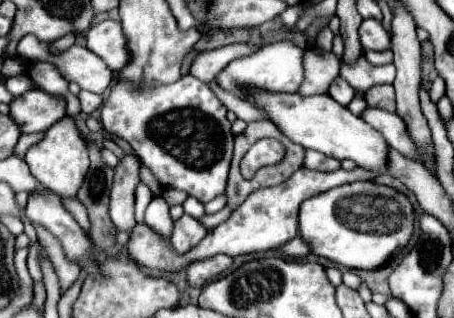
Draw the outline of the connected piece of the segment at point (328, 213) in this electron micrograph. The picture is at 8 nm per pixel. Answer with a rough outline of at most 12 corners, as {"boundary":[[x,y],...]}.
{"boundary":[[356,181],[310,197],[312,253],[372,271],[408,245],[414,207]]}

